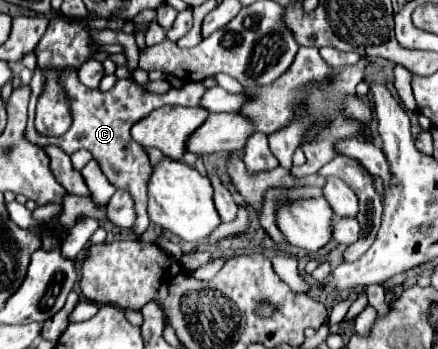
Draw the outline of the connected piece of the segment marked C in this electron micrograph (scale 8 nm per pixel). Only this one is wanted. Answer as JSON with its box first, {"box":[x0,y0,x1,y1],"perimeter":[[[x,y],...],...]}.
{"box":[26,70,204,234],"perimeter":[[[40,70],[34,72],[32,82],[30,82],[30,106],[28,106],[28,126],[26,126],[26,140],[30,140],[32,144],[38,146],[46,146],[46,144],[56,144],[58,148],[62,148],[66,154],[74,154],[76,150],[90,150],[94,160],[100,162],[102,172],[106,174],[106,178],[116,186],[116,188],[124,188],[132,194],[134,202],[136,202],[136,224],[134,224],[134,232],[142,234],[148,228],[148,212],[146,212],[146,180],[150,180],[150,172],[152,166],[148,162],[148,154],[144,150],[144,146],[140,146],[138,142],[132,140],[130,136],[130,128],[134,122],[138,122],[140,118],[148,116],[154,108],[166,106],[166,104],[180,104],[180,106],[196,106],[204,94],[204,86],[202,82],[186,82],[182,88],[170,88],[166,94],[148,94],[144,92],[134,80],[118,80],[116,86],[110,92],[100,92],[100,90],[90,90],[86,88],[74,70],[66,70],[62,76],[62,86],[68,94],[68,98],[72,100],[72,128],[58,138],[48,138],[42,136],[34,130],[34,106],[36,106],[36,98],[42,94],[44,88],[44,76]]]}

